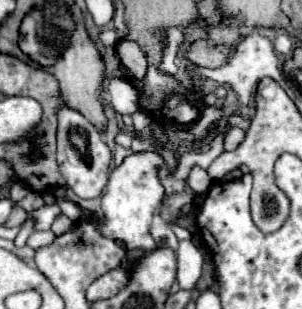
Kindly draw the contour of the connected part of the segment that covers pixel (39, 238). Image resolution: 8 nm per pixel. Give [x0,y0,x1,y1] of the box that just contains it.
[28,230,56,248]

